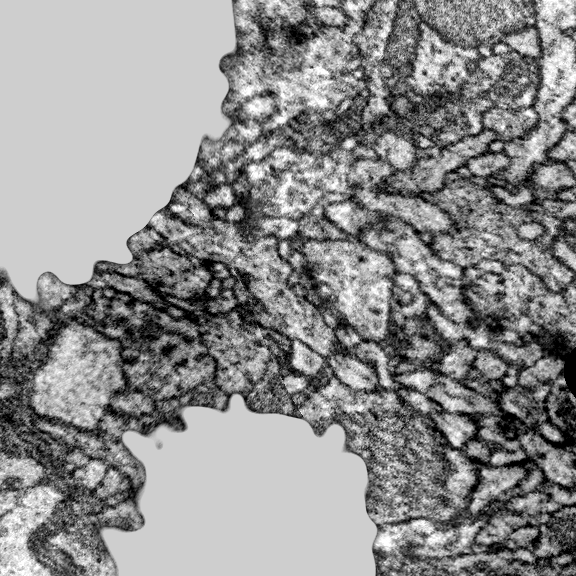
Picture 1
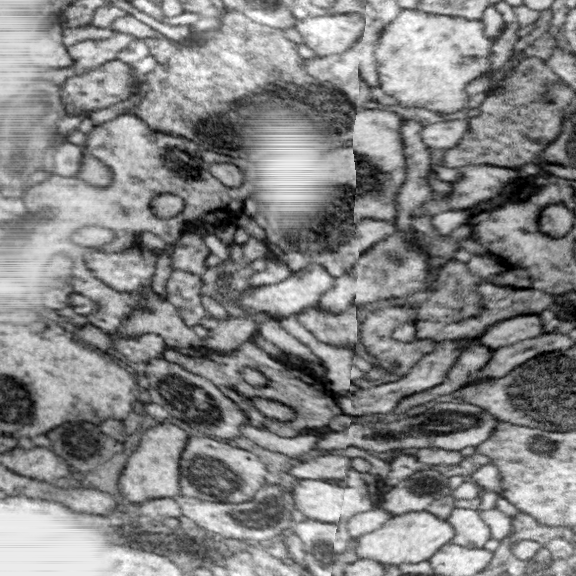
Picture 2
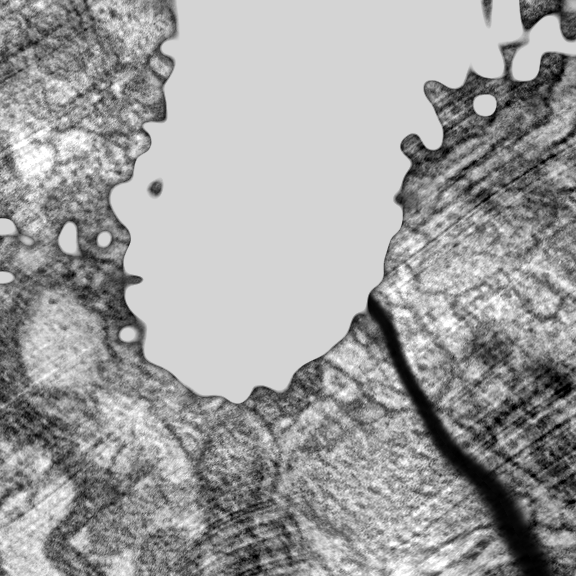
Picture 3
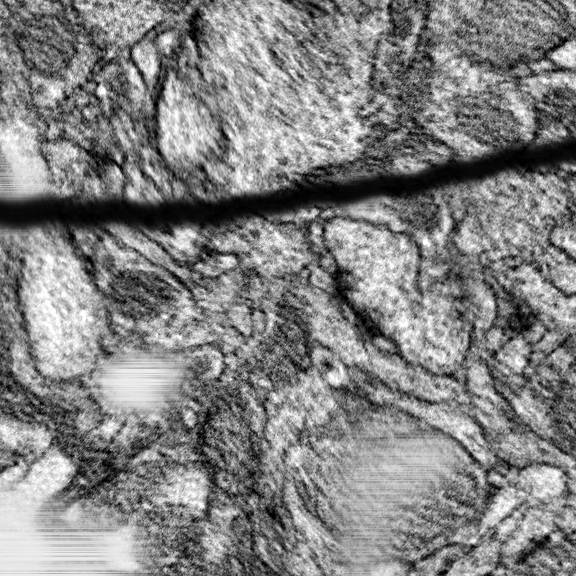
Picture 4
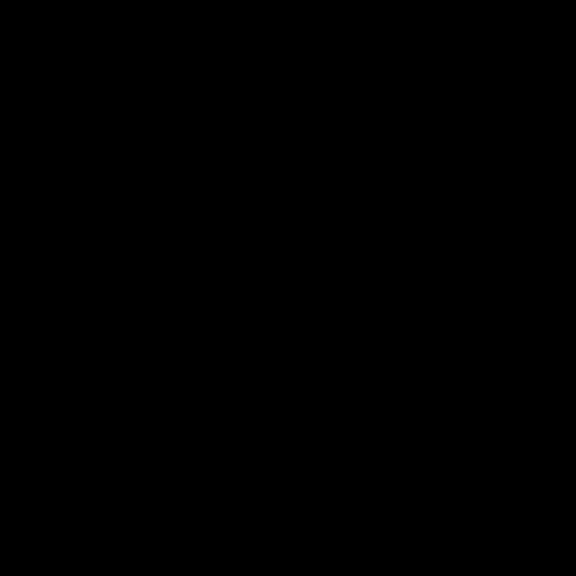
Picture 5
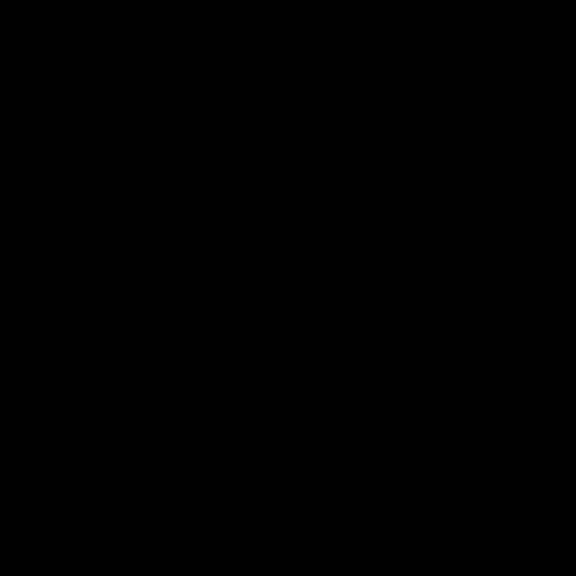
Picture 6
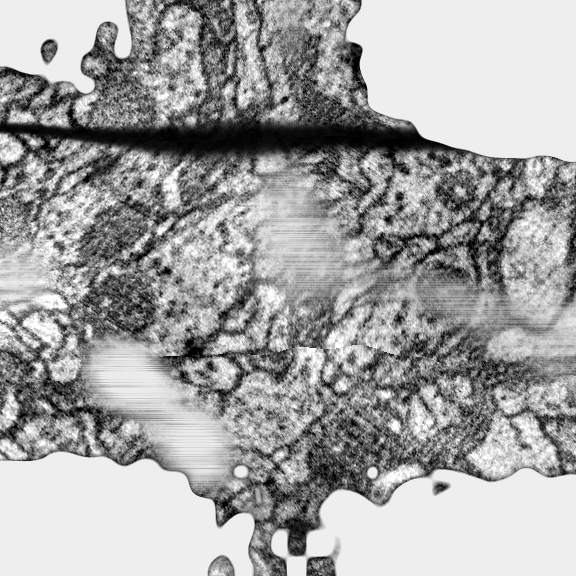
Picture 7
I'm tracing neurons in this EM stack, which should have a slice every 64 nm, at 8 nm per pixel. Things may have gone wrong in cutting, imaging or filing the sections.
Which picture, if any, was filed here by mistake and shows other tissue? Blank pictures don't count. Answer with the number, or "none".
2

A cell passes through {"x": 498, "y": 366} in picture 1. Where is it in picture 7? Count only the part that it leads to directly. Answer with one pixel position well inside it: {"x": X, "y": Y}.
{"x": 47, "y": 332}

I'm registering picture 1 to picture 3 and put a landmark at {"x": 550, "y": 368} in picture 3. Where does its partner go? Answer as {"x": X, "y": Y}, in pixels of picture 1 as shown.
{"x": 557, "y": 336}

